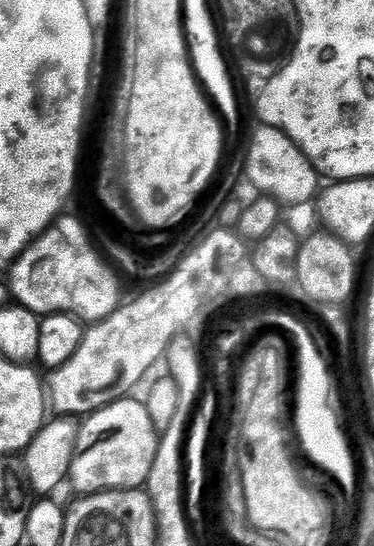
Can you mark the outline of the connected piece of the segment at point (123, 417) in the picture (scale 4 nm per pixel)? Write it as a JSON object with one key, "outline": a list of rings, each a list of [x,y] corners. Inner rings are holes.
{"outline":[[[125,396],[110,401],[94,413],[85,415],[84,421],[78,426],[78,438],[75,444],[74,458],[68,473],[68,486],[71,486],[78,496],[99,494],[102,490],[137,490],[145,487],[156,458],[160,433],[154,427],[145,401]]]}

